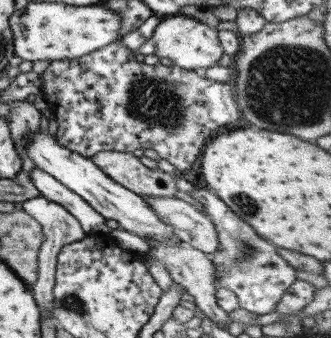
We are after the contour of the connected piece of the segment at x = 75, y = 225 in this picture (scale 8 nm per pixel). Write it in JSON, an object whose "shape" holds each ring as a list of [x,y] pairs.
{"shape":[[[41,196],[23,201],[22,210],[37,221],[44,237],[38,247],[37,277],[33,283],[33,299],[41,311],[51,313],[56,255],[62,245],[83,239],[87,234],[82,230],[81,224],[64,207]]]}

